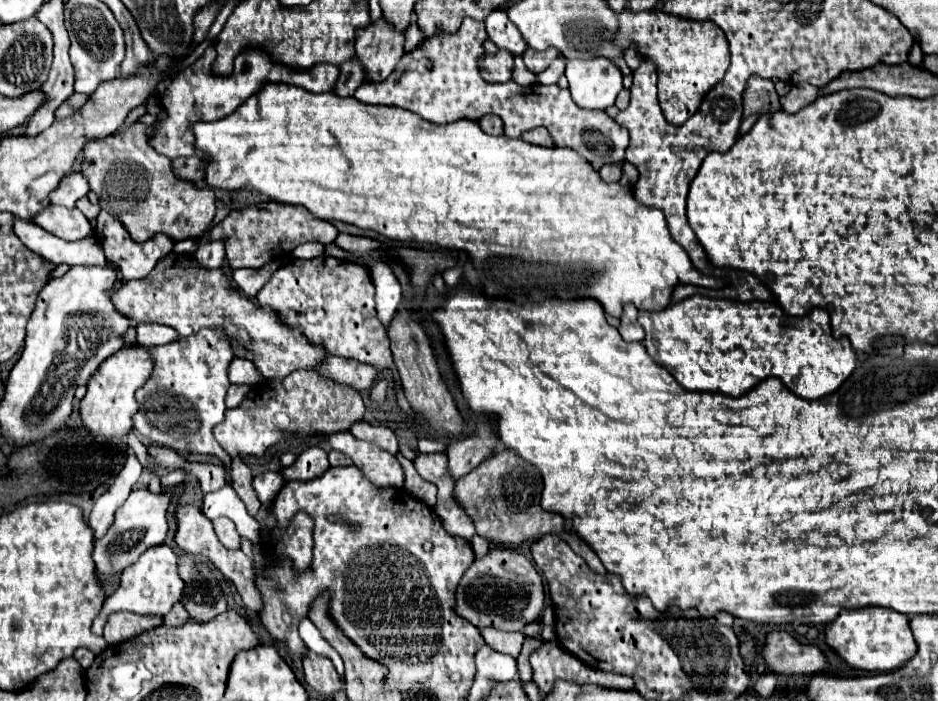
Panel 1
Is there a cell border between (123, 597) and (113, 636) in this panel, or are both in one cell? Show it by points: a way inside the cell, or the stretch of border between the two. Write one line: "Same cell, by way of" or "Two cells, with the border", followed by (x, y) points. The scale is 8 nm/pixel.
Two cells, with the border (103, 636), (104, 626), (106, 625), (107, 619), (113, 613), (119, 611), (133, 612), (139, 614), (140, 616), (159, 616), (163, 618)

